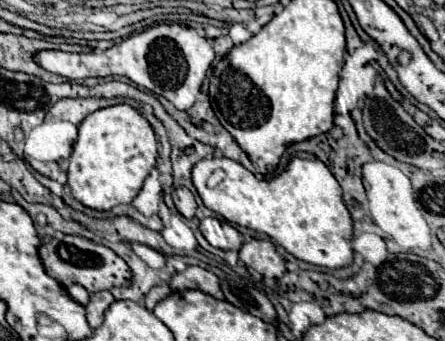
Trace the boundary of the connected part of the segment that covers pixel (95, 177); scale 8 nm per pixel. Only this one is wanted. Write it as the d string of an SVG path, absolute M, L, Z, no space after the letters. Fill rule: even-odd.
M118 104L118 106L96 110L88 114L84 122L78 126L78 142L74 144L70 166L68 166L68 186L72 184L72 196L78 202L82 202L86 208L92 208L98 212L112 210L118 204L130 204L140 192L144 178L154 168L156 156L158 156L158 144L156 144L152 126L136 108L128 104Z

